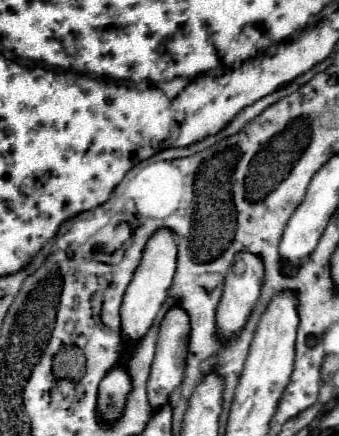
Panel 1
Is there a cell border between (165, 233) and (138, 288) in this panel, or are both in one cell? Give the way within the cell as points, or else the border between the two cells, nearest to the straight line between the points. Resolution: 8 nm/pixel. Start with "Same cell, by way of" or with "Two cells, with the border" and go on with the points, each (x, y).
Same cell, by way of (149, 261)

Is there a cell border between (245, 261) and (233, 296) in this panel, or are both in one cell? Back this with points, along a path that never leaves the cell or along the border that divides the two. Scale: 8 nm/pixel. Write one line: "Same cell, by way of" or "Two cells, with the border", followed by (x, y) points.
Same cell, by way of (248, 275)

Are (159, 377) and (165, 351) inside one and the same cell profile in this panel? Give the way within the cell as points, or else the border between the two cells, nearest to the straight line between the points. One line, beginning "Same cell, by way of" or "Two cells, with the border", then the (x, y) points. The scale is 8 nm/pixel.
Same cell, by way of (167, 366)

